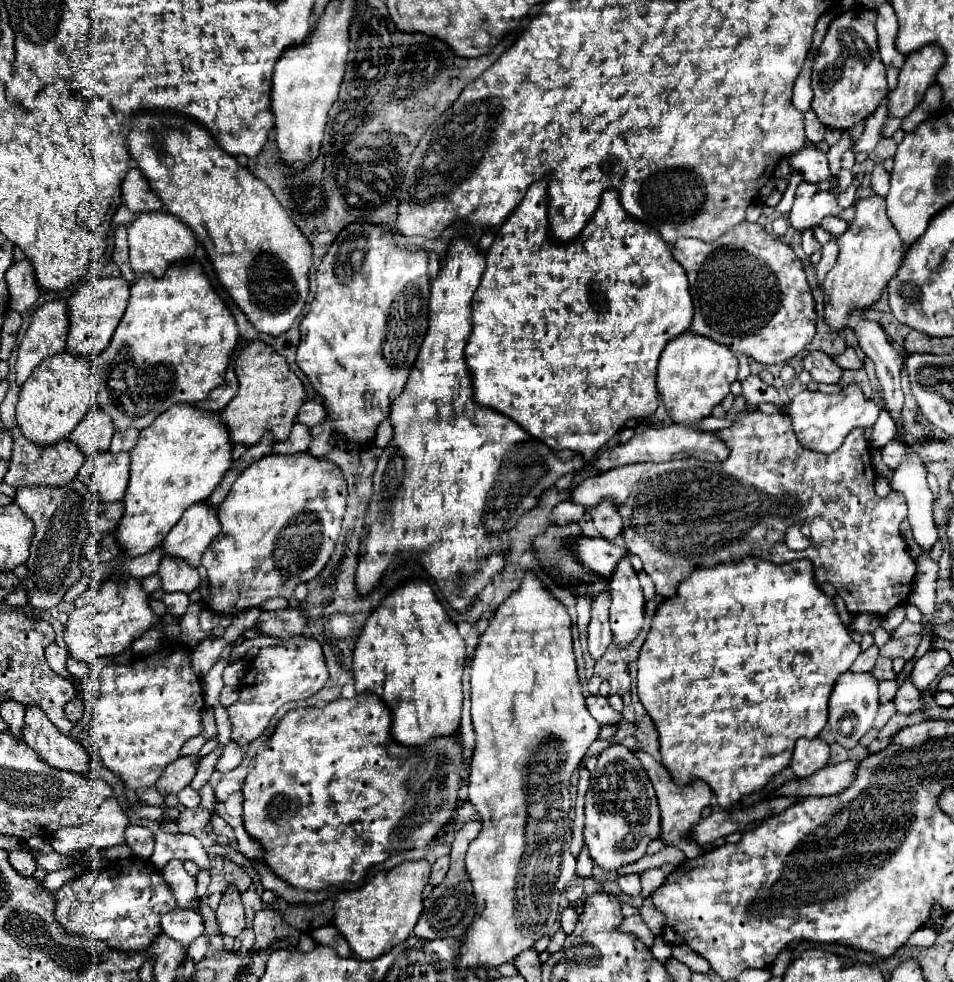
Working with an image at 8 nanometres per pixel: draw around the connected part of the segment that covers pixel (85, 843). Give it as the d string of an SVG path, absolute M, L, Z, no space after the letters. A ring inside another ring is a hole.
M104 803L92 817L92 821L76 827L62 827L52 835L50 845L56 853L74 855L80 849L106 849L125 843L124 829L126 819L124 811L116 805Z

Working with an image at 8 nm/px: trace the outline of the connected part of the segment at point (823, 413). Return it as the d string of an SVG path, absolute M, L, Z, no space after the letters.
M848 383L846 387L840 389L840 393L826 395L820 391L802 391L792 399L792 405L788 409L788 415L792 419L792 427L796 431L798 441L812 451L818 453L832 453L836 451L846 435L856 429L856 427L872 427L878 419L880 405L866 397L862 387L858 383Z

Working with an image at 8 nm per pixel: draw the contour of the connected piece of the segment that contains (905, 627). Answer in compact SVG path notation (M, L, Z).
M907 620L891 633L891 638L901 639L903 635L911 635L911 634L923 634L924 627L922 627L922 623L911 623Z

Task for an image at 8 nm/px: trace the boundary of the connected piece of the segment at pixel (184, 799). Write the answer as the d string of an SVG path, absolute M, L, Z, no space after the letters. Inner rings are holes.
M192 787L182 789L182 791L178 793L178 799L180 799L180 803L182 803L184 807L188 807L188 809L196 809L196 807L200 805L200 795L198 795L198 791L192 789Z

